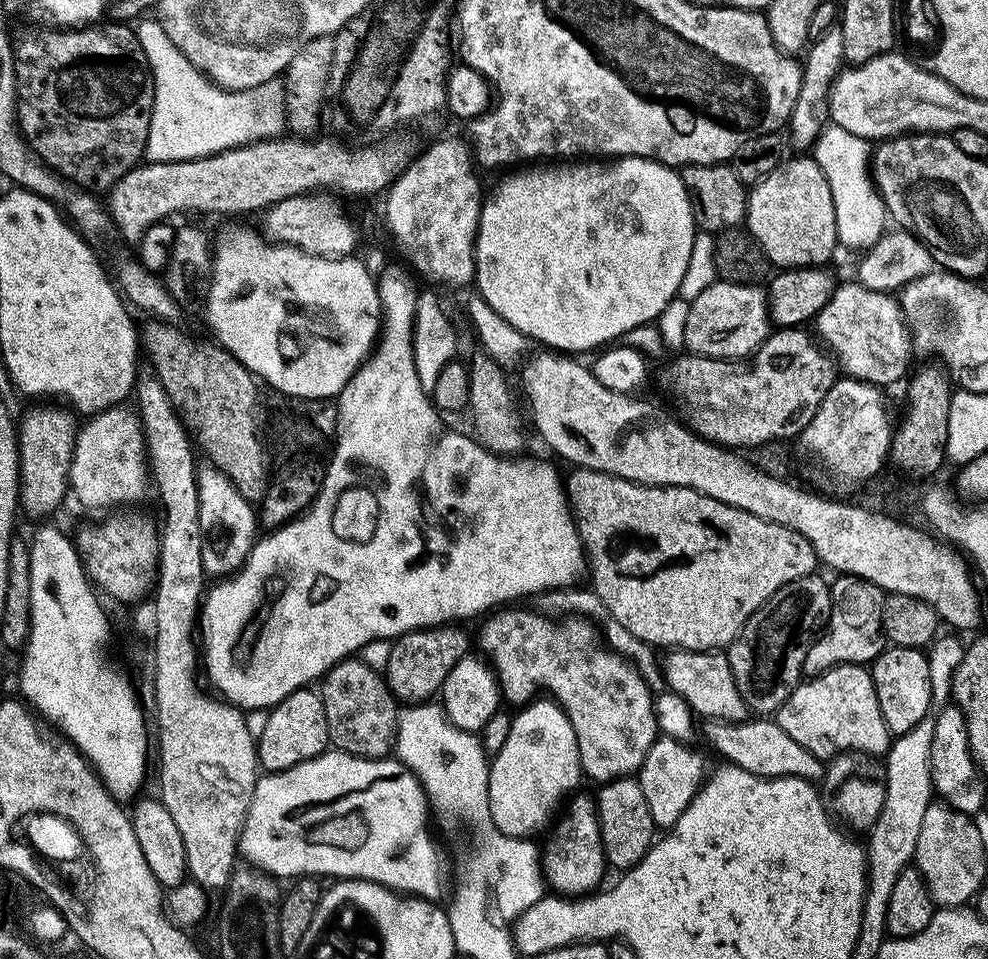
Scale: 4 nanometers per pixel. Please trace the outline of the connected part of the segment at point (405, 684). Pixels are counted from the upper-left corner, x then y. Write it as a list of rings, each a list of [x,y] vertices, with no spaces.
[[[437,624],[435,628],[416,628],[404,636],[391,641],[389,661],[386,662],[382,675],[388,682],[388,688],[397,701],[405,705],[428,702],[432,696],[443,689],[450,670],[462,657],[469,655],[468,636],[463,627],[451,624]]]

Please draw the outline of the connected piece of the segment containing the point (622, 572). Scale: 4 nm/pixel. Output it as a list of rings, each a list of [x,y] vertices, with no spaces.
[[[577,468],[571,469],[572,473],[567,473],[566,476],[566,491],[568,493],[568,502],[572,509],[572,514],[576,522],[576,528],[580,531],[580,543],[584,549],[584,555],[586,557],[586,568],[590,573],[590,580],[592,576],[592,583],[590,588],[593,592],[596,592],[598,598],[602,600],[602,604],[609,610],[609,614],[618,620],[630,632],[634,634],[636,638],[640,638],[642,642],[651,644],[656,650],[679,650],[682,652],[711,652],[713,650],[727,649],[728,645],[736,639],[736,636],[744,629],[744,623],[747,622],[756,611],[761,608],[763,604],[773,596],[782,586],[786,586],[790,582],[794,582],[798,578],[803,576],[813,575],[818,568],[818,557],[814,549],[812,549],[812,543],[805,538],[802,534],[798,534],[794,530],[790,530],[786,526],[778,526],[778,522],[770,522],[766,518],[758,518],[758,514],[750,514],[746,510],[742,510],[738,506],[730,506],[726,502],[718,502],[718,498],[710,498],[706,494],[702,494],[698,490],[693,488],[659,488],[653,484],[635,484],[630,482],[626,478],[618,478],[614,474],[606,474],[605,472],[599,472],[598,470],[590,470],[589,468]]]

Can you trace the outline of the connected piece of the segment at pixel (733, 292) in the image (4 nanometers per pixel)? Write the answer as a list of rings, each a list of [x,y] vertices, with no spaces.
[[[717,279],[689,303],[684,348],[693,356],[743,360],[760,347],[769,331],[765,289],[755,284],[731,284],[729,280]]]

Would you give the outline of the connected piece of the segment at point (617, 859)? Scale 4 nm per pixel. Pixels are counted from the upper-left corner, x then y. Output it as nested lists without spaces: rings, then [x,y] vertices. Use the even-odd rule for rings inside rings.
[[[620,776],[601,783],[599,788],[600,793],[595,793],[594,799],[605,861],[619,870],[633,868],[652,849],[658,836],[654,818],[650,818],[650,806],[646,806],[646,798],[642,795],[640,781],[632,776]]]

